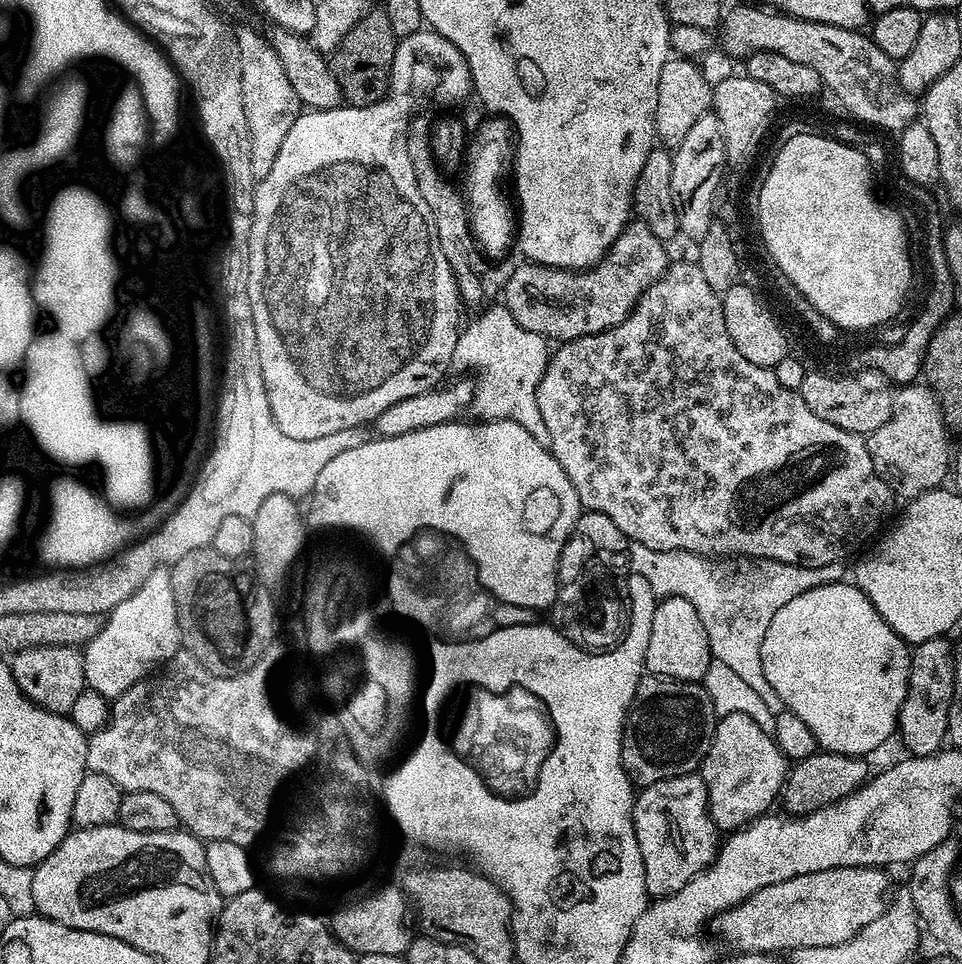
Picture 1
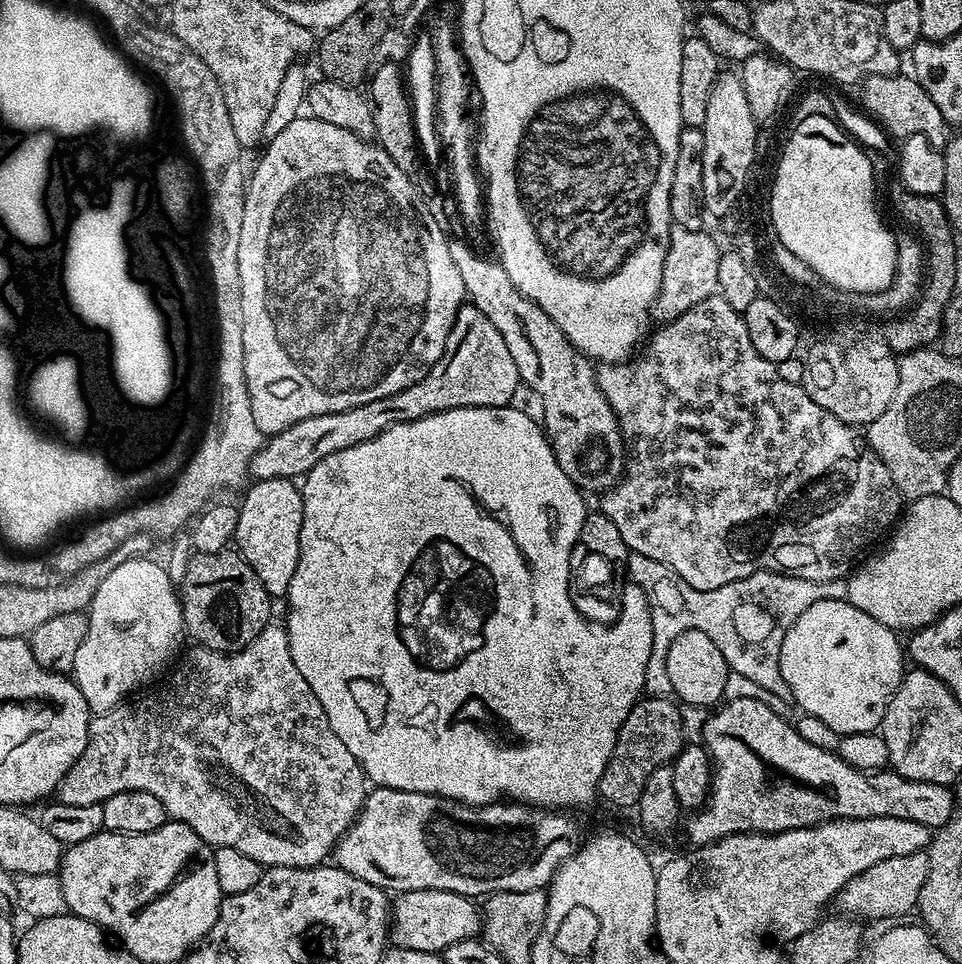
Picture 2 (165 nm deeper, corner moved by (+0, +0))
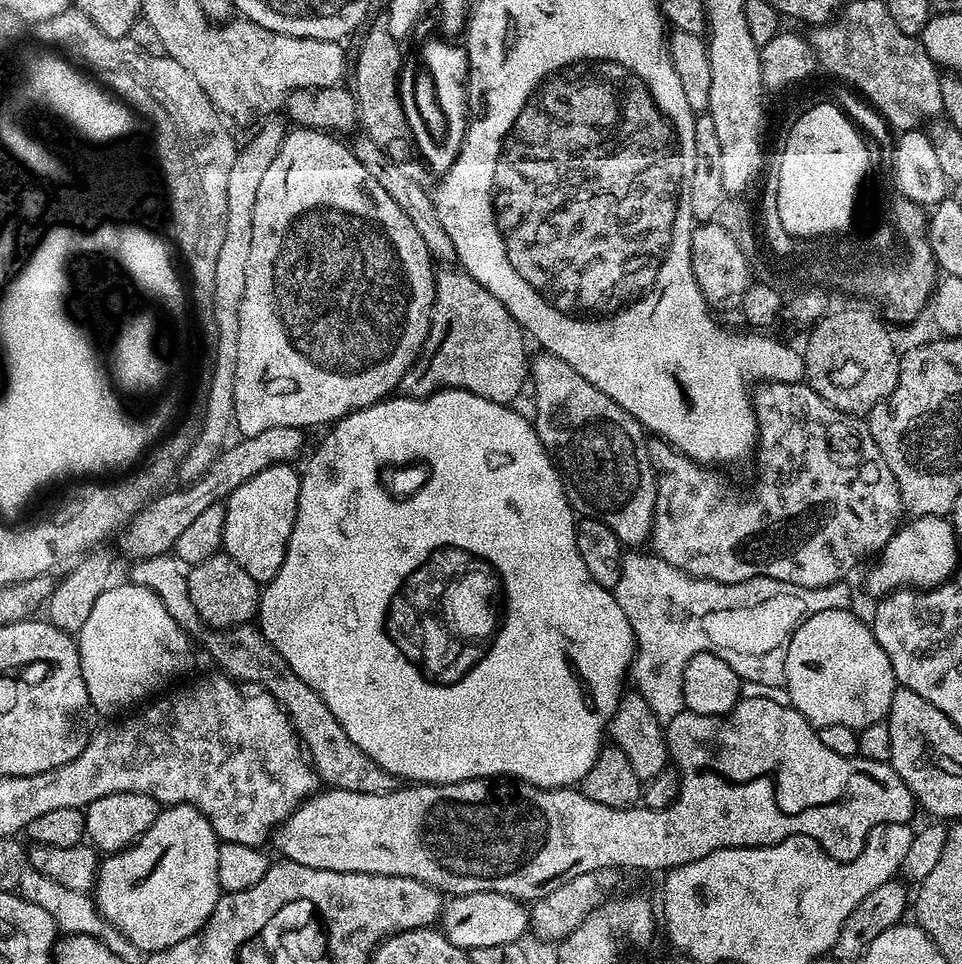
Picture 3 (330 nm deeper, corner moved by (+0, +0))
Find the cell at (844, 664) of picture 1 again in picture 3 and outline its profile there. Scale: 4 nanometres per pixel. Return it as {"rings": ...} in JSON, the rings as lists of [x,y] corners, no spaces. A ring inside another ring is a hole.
{"rings":[[[847,608],[822,610],[807,616],[790,638],[790,650],[786,650],[784,682],[790,692],[792,707],[811,720],[813,725],[841,724],[859,730],[881,723],[890,710],[890,702],[898,687],[890,658],[886,658],[886,650],[878,646],[871,627],[865,621],[863,624],[854,613]]]}

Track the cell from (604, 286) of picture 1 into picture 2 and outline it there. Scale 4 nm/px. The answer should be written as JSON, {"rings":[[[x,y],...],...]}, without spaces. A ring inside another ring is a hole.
{"rings":[[[673,227],[672,238],[668,241],[668,257],[664,263],[662,286],[654,305],[659,319],[660,316],[662,318],[661,321],[677,320],[682,314],[686,314],[686,310],[698,306],[698,302],[717,295],[719,260],[716,248],[702,231]]]}

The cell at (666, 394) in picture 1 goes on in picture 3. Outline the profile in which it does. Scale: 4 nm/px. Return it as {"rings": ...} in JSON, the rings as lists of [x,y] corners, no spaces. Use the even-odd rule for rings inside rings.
{"rings":[[[773,380],[759,385],[761,388],[752,396],[752,404],[756,407],[756,420],[760,423],[760,444],[758,440],[758,452],[760,448],[760,461],[756,464],[756,481],[752,489],[745,496],[735,496],[718,477],[715,471],[709,470],[705,465],[691,460],[683,452],[673,448],[666,440],[652,438],[648,441],[648,453],[652,468],[656,471],[656,509],[650,529],[650,548],[660,559],[670,562],[678,570],[696,577],[697,580],[710,580],[714,584],[737,584],[743,580],[752,580],[756,576],[765,576],[781,580],[794,586],[803,588],[821,588],[831,584],[839,584],[845,579],[844,575],[859,562],[863,556],[879,554],[890,542],[892,535],[896,533],[898,521],[902,516],[900,503],[900,491],[896,485],[894,474],[890,466],[886,466],[886,458],[878,450],[874,438],[870,434],[867,423],[859,416],[852,416],[849,412],[840,412],[831,408],[820,395],[809,388],[804,382],[789,382],[787,380]]]}

